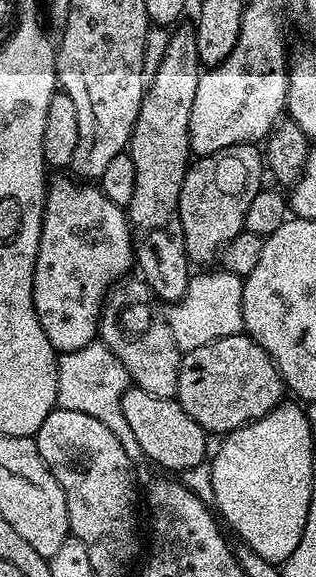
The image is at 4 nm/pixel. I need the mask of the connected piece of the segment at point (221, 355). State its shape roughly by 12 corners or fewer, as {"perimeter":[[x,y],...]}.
{"perimeter":[[241,333],[187,350],[175,398],[222,435],[280,406],[265,348]]}

